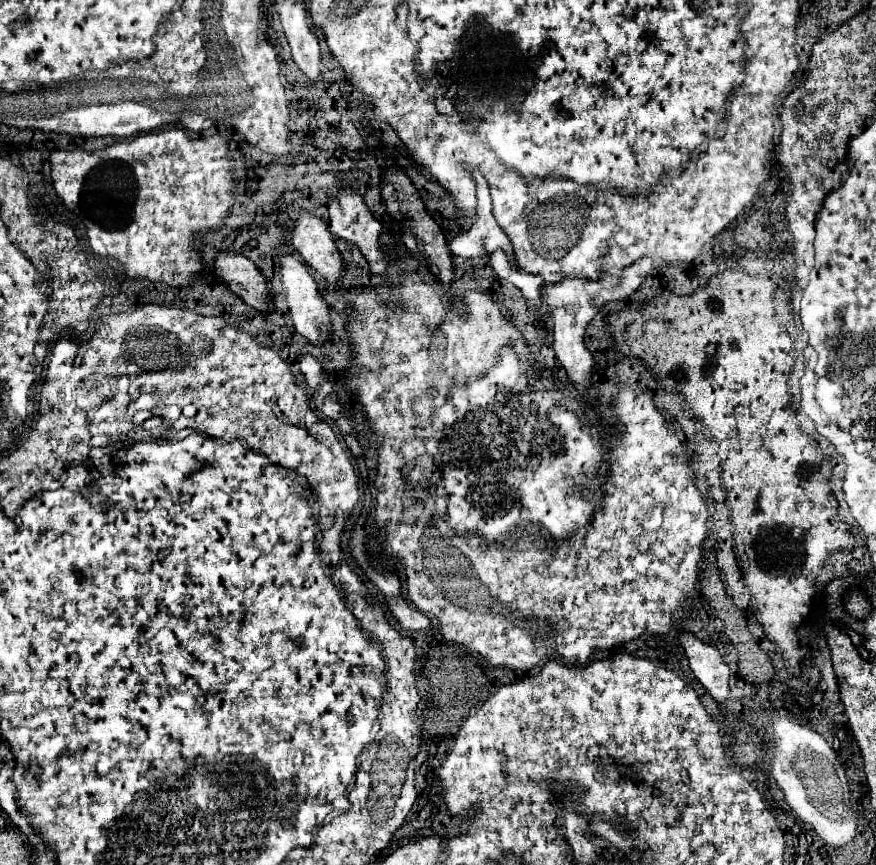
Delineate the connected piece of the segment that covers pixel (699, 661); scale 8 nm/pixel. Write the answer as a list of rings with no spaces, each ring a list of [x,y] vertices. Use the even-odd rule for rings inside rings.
[[[678,631],[678,639],[686,651],[690,669],[696,675],[696,679],[708,689],[708,693],[718,703],[726,703],[730,697],[730,687],[728,687],[730,669],[724,663],[720,651],[700,641],[696,635],[688,631]]]

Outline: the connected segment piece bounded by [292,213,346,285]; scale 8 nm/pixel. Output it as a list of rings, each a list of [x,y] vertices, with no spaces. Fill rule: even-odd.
[[[302,213],[292,229],[292,245],[328,283],[336,285],[340,281],[342,271],[346,271],[344,259],[324,221],[310,213]]]

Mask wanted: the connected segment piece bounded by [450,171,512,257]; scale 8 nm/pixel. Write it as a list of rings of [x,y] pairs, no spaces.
[[[476,171],[474,181],[478,185],[478,207],[474,225],[468,233],[462,235],[462,239],[454,239],[450,243],[450,251],[458,257],[488,257],[492,251],[504,249],[504,253],[510,255],[512,245],[492,215],[492,201],[486,179],[482,179],[482,175]]]

